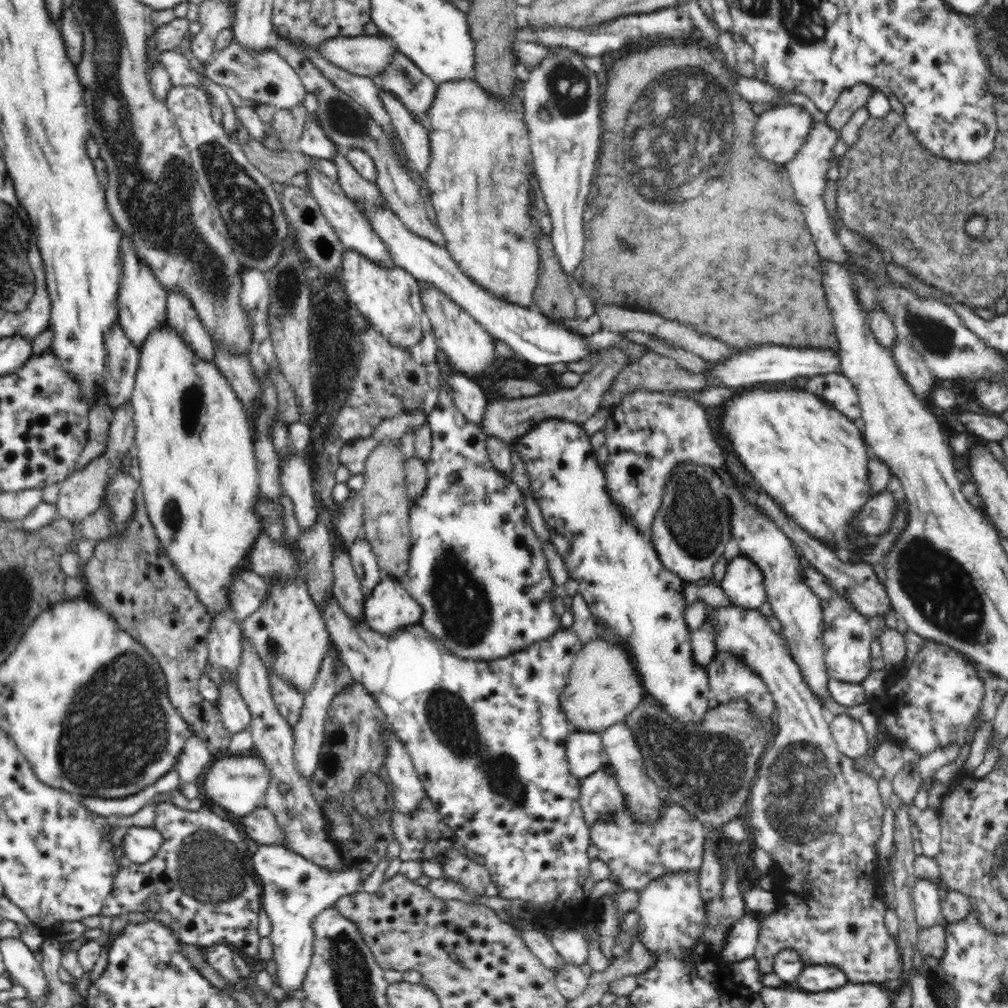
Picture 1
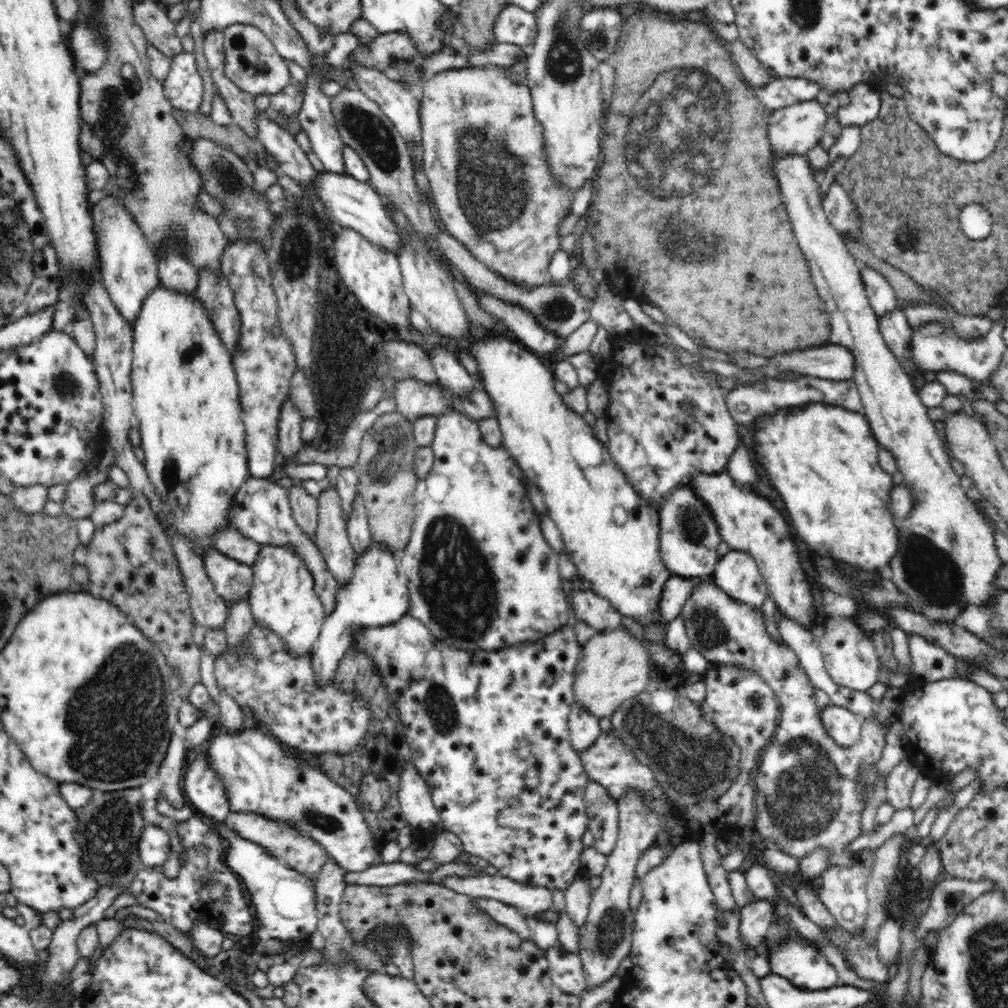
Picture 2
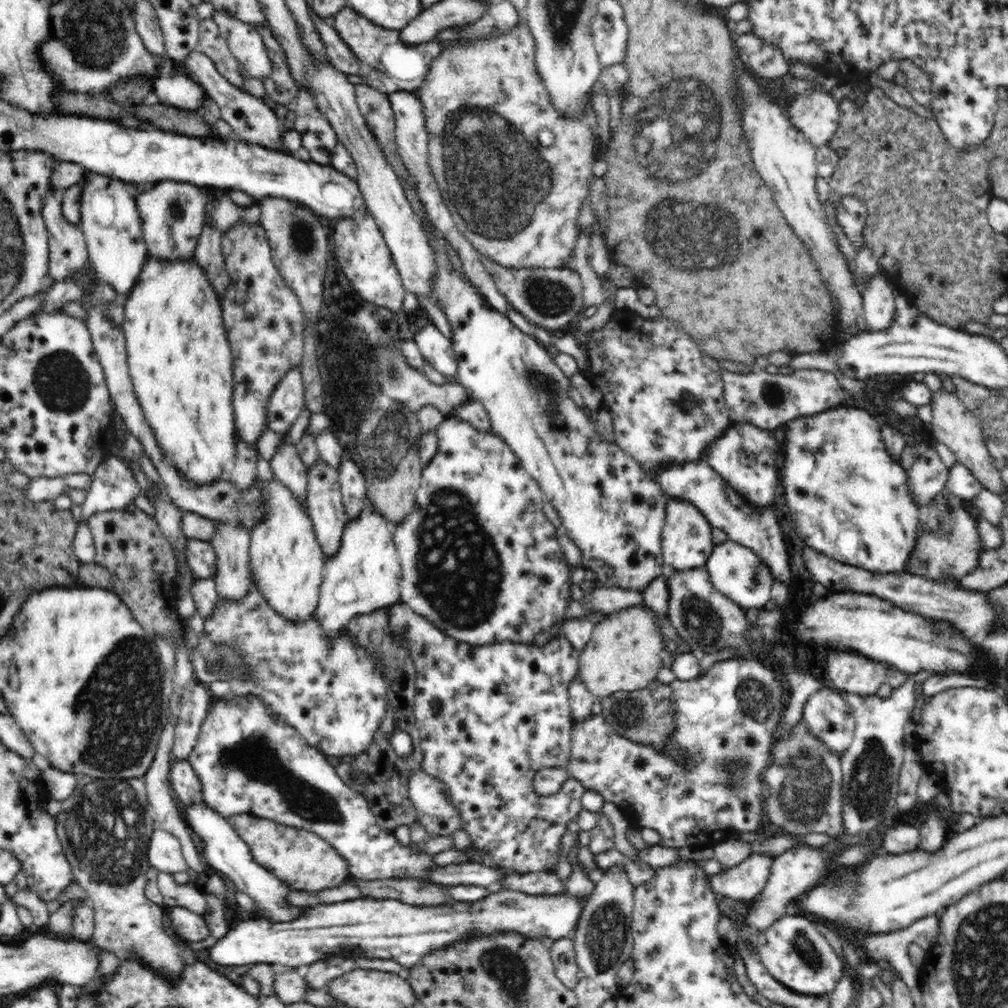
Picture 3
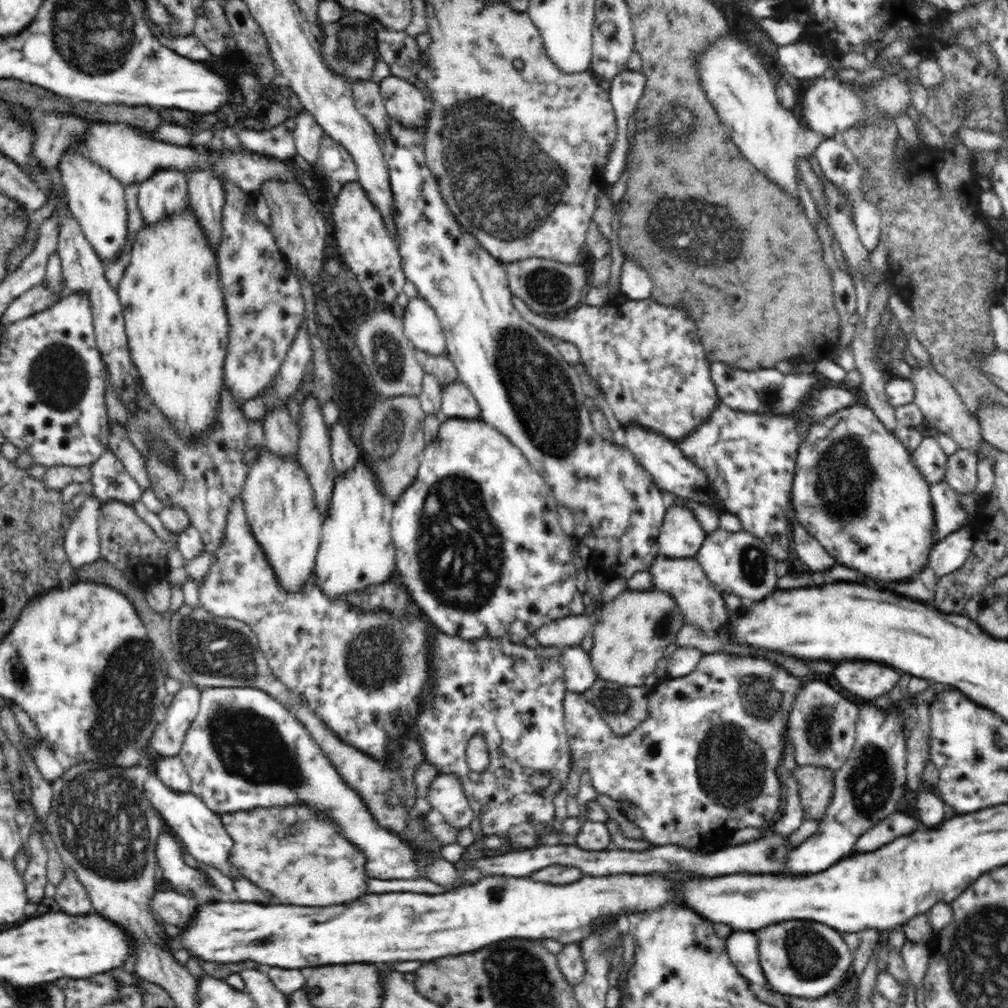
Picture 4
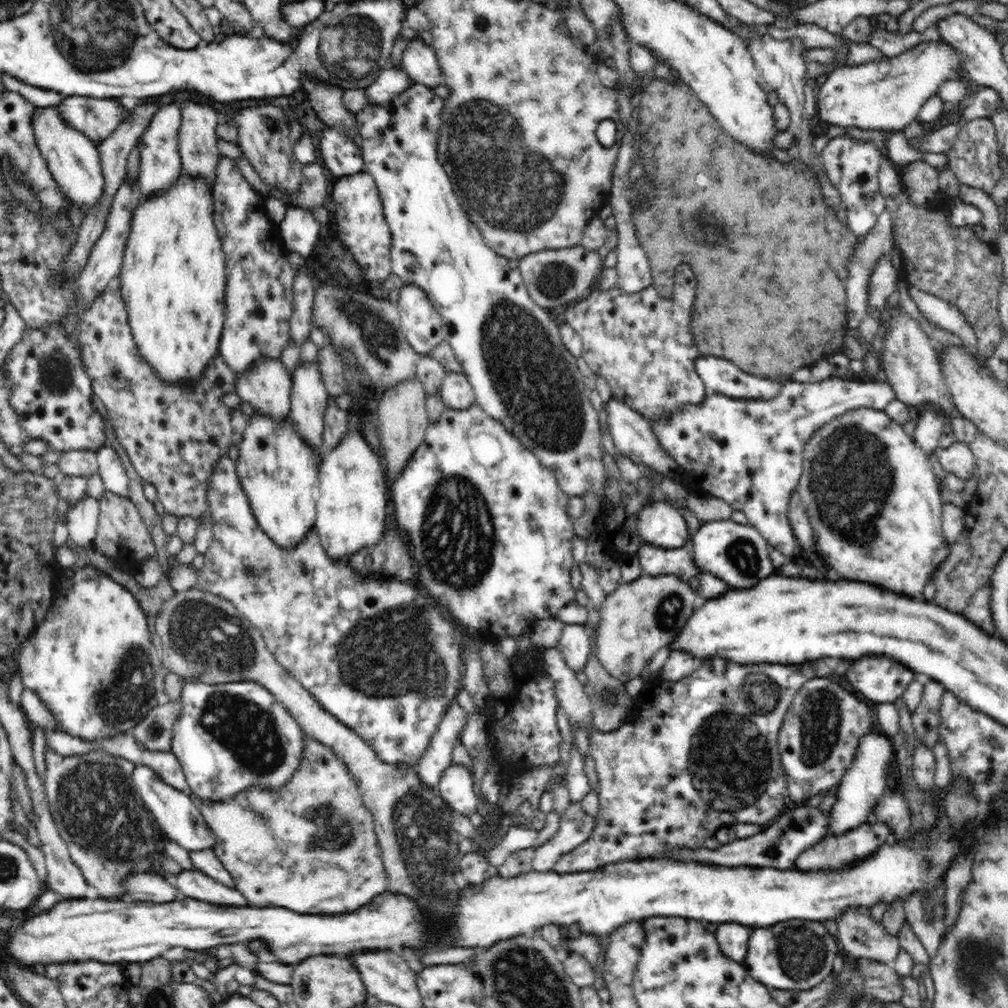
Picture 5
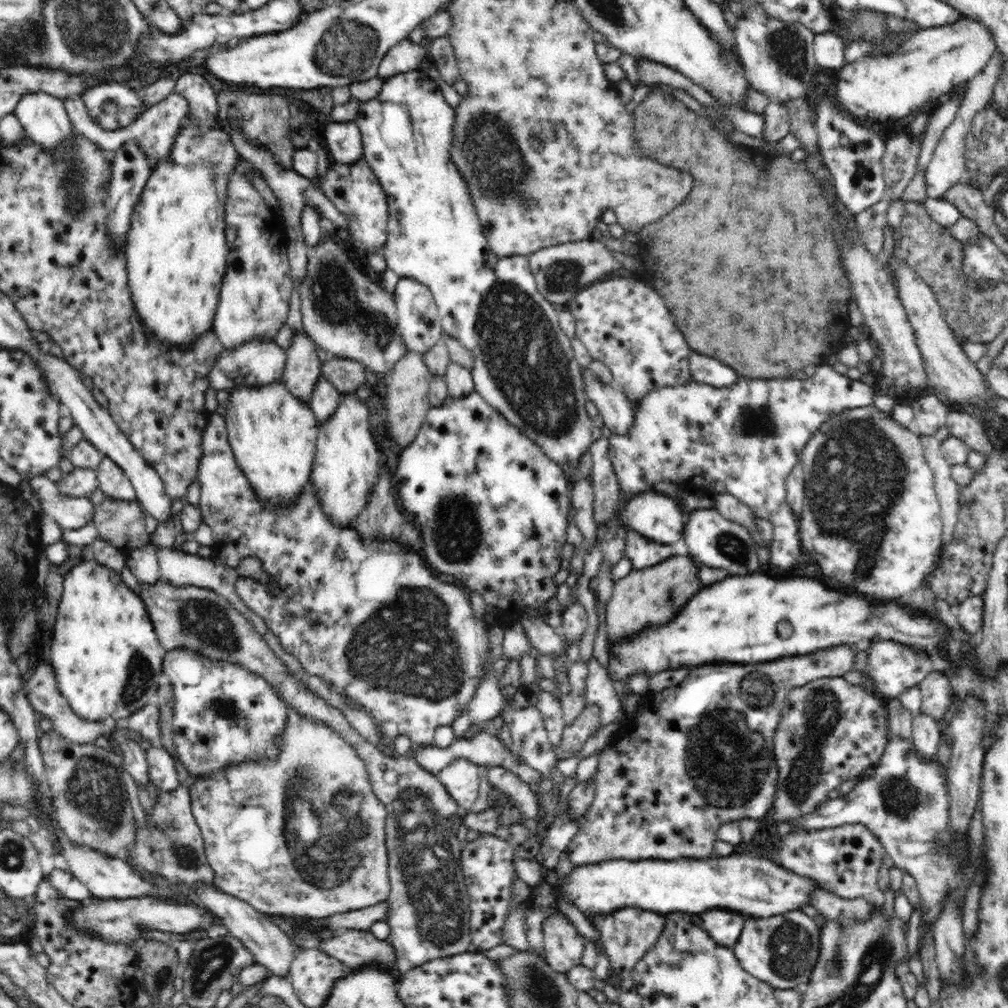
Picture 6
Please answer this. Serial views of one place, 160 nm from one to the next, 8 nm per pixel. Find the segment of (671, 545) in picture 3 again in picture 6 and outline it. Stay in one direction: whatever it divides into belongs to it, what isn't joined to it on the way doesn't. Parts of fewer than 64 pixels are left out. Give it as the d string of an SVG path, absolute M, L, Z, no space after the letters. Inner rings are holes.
M648 490L628 500L624 523L646 537L663 545L680 546L684 519L676 500L664 493Z

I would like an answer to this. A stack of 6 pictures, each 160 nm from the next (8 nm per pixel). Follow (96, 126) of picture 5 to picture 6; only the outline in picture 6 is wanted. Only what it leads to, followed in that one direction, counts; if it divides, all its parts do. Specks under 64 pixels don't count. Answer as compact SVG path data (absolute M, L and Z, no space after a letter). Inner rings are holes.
M116 81L90 86L78 96L91 120L104 130L126 128L150 107L145 106L138 92Z

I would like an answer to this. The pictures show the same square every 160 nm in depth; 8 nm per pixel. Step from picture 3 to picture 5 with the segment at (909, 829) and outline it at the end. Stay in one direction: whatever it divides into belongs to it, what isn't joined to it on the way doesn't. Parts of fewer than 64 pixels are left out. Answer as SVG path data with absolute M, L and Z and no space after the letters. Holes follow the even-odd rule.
M876 821L860 824L854 830L844 832L840 837L822 839L816 845L804 850L796 858L796 866L798 866L796 869L800 871L811 871L814 869L829 871L849 867L854 863L862 862L872 854L876 854L884 844L889 842L890 838L890 827L884 822Z

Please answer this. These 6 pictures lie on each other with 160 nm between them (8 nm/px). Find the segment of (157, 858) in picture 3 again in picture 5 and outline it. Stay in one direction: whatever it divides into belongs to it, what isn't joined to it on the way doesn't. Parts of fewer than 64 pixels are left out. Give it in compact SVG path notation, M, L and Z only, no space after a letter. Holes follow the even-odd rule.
M184 869L172 881L188 898L227 907L248 906L248 901L244 900L244 895L238 890L228 888L200 871Z

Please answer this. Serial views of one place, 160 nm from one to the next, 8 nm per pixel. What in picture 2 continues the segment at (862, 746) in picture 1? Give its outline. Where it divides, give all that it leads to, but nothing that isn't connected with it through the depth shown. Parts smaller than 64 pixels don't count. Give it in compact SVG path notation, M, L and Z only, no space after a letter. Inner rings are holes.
M832 704L830 707L822 708L821 718L827 734L837 746L850 748L861 740L863 720L846 707Z

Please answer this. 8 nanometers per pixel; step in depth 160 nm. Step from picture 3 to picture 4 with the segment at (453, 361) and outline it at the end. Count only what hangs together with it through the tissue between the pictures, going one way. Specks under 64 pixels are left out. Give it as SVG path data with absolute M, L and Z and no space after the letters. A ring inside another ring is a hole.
M420 296L404 308L403 327L407 339L416 349L428 354L444 354L445 334L435 310Z

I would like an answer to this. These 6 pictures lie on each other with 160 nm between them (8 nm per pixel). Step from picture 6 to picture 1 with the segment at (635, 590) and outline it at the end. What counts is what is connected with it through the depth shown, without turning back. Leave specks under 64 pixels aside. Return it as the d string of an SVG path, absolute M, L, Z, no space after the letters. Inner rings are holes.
M597 637L584 642L573 660L569 677L561 694L562 711L574 731L588 731L602 735L614 724L623 722L641 704L646 694L635 663L622 645Z

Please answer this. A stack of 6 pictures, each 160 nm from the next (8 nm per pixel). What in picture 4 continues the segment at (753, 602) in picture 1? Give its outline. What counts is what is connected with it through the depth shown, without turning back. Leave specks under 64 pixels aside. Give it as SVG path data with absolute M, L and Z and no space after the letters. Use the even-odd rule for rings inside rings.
M716 528L704 538L696 559L712 584L721 592L736 594L745 603L758 602L774 592L777 559L766 550L760 538L746 530L728 532Z

